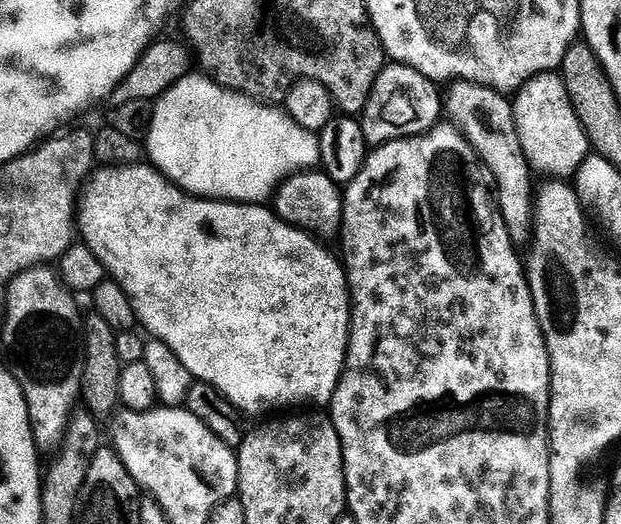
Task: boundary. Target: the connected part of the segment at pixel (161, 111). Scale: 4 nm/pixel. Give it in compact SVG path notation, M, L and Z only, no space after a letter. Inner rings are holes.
M196 73L181 78L152 103L147 158L170 182L198 196L261 204L274 197L279 183L290 172L298 168L313 168L320 163L320 137L312 130L299 128L284 109L228 90L212 78Z

